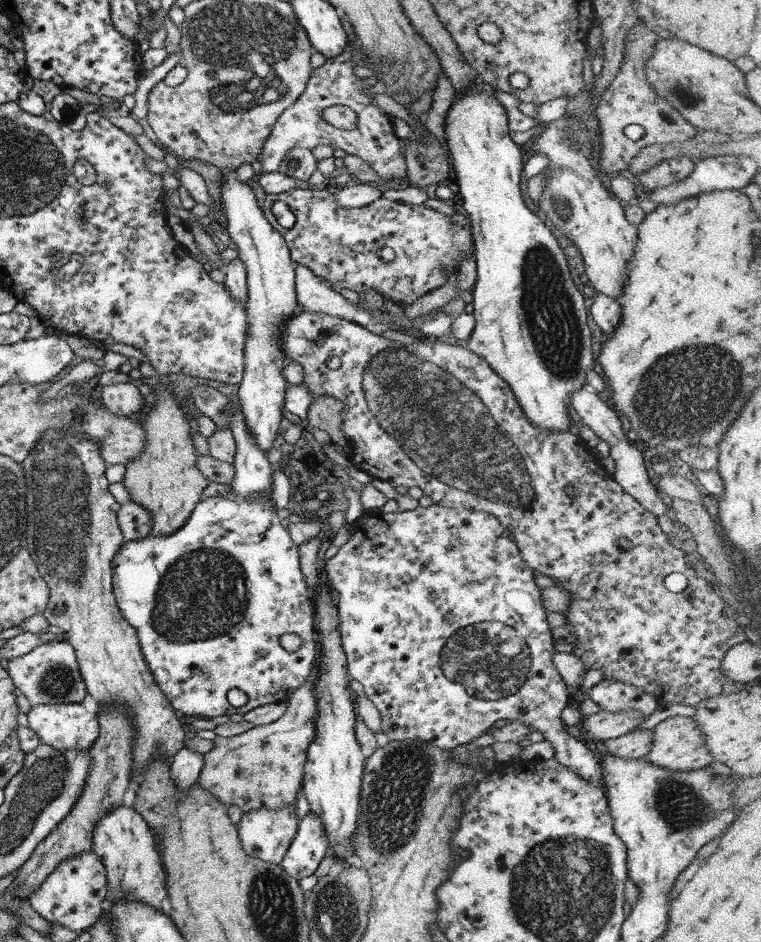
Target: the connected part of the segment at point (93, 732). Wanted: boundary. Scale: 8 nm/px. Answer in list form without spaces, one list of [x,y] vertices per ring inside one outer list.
[[[82,703],[35,705],[26,714],[27,726],[38,736],[40,744],[63,751],[85,751],[97,738],[99,725],[95,712]]]

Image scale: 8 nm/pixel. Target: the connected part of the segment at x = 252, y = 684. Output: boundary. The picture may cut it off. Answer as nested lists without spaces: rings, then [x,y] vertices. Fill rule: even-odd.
[[[237,396],[232,397],[233,401],[233,412],[232,415],[228,418],[228,429],[231,431],[235,446],[236,446],[236,453],[232,462],[232,465],[234,466],[234,479],[229,484],[230,490],[221,496],[216,497],[207,497],[207,498],[201,498],[201,500],[194,506],[194,509],[191,511],[191,514],[189,515],[189,518],[186,520],[186,523],[179,528],[179,530],[176,530],[173,534],[170,534],[169,536],[151,536],[147,535],[145,538],[136,540],[136,541],[123,541],[118,548],[118,551],[113,555],[112,560],[112,587],[113,587],[113,596],[115,599],[115,602],[117,603],[117,606],[119,607],[121,616],[135,629],[138,643],[142,652],[142,655],[144,656],[144,661],[146,662],[146,665],[149,667],[149,670],[151,671],[154,683],[157,684],[157,686],[161,689],[161,692],[163,693],[163,696],[171,703],[171,706],[174,708],[174,710],[179,710],[181,714],[185,714],[185,716],[199,716],[199,718],[213,718],[214,716],[231,716],[231,714],[245,714],[245,712],[249,712],[249,710],[253,710],[253,708],[257,708],[257,706],[261,706],[263,704],[269,704],[270,702],[285,702],[289,695],[294,691],[297,690],[299,687],[301,687],[304,682],[306,681],[306,678],[309,676],[309,673],[311,672],[312,665],[314,664],[315,660],[315,638],[313,636],[313,628],[312,628],[312,618],[313,618],[313,606],[312,606],[312,600],[311,596],[308,592],[308,588],[304,579],[304,576],[301,574],[300,571],[300,564],[299,559],[300,556],[298,555],[298,548],[295,544],[289,539],[289,535],[287,534],[287,529],[283,528],[281,524],[279,523],[280,520],[278,520],[277,516],[275,515],[275,510],[277,509],[274,506],[274,502],[272,501],[272,498],[269,497],[269,494],[271,493],[272,483],[271,483],[271,464],[267,461],[266,454],[264,453],[264,450],[261,450],[261,447],[257,444],[256,438],[251,434],[251,431],[247,428],[246,422],[244,421],[244,414],[242,413],[242,410],[240,408],[240,404],[238,402]],[[281,634],[297,634],[299,638],[301,639],[301,644],[299,648],[295,652],[287,652],[285,651],[280,645],[279,645],[279,636]],[[231,688],[237,688],[237,690],[241,690],[243,694],[247,697],[247,701],[245,705],[239,708],[231,707],[229,703],[227,703],[227,699],[225,695]]]

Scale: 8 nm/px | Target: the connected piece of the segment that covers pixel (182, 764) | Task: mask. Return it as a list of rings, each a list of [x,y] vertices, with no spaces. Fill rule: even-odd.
[[[183,746],[170,759],[170,779],[180,791],[184,791],[196,782],[203,763],[202,754]]]

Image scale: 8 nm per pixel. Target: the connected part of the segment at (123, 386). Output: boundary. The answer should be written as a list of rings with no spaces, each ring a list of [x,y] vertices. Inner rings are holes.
[[[118,381],[100,388],[100,401],[105,409],[117,416],[128,417],[145,407],[146,399],[139,394],[134,384]]]

